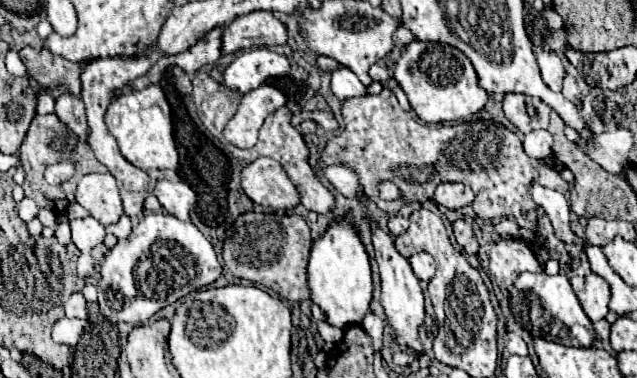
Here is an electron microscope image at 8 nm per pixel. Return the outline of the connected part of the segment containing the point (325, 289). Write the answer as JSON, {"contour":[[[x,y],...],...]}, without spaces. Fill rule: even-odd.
{"contour":[[[348,214],[342,220],[332,220],[326,232],[312,242],[308,262],[308,286],[312,302],[326,312],[328,324],[336,328],[360,324],[364,314],[368,312],[368,304],[372,300],[370,258],[360,240],[358,228],[348,218]]]}

